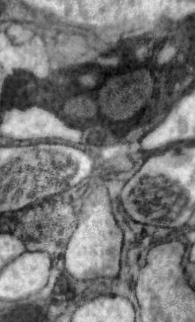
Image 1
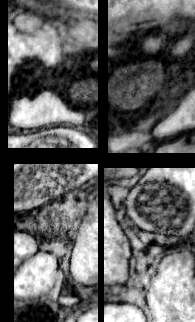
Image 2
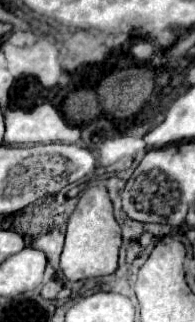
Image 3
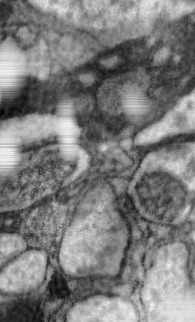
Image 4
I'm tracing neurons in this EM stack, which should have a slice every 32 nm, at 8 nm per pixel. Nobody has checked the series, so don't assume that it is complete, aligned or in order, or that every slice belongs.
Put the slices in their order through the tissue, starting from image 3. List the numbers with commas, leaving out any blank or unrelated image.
3, 2, 1, 4

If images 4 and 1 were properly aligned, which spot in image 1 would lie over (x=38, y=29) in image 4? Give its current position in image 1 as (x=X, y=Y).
(x=31, y=26)

